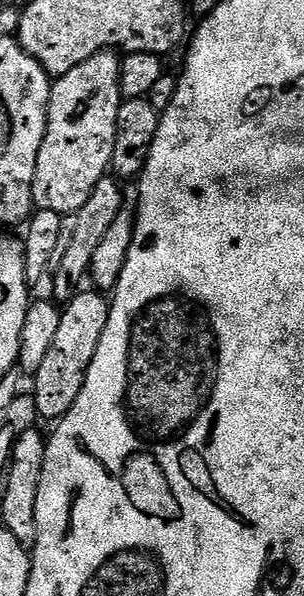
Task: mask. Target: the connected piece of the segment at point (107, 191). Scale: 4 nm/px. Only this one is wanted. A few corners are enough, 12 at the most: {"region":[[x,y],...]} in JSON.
{"region":[[106,174],[75,214],[75,235],[52,269],[54,301],[82,291],[95,250],[122,206]]}

